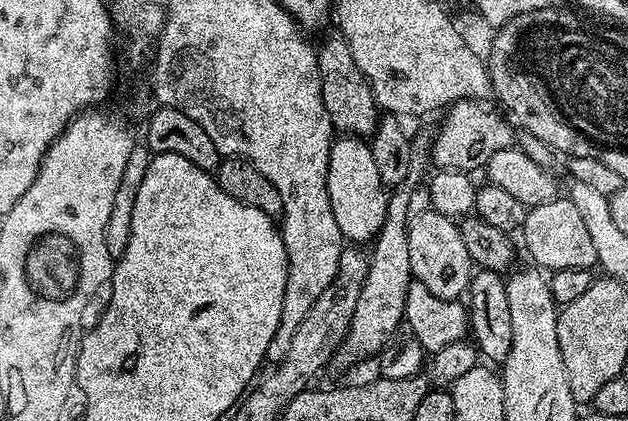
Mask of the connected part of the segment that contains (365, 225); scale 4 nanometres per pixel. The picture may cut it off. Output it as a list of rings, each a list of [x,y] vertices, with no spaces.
[[[343,134],[332,143],[327,159],[327,193],[329,206],[333,206],[333,218],[337,218],[344,241],[359,246],[374,241],[385,222],[389,192],[381,182],[381,174],[377,174],[371,145],[366,139]]]

